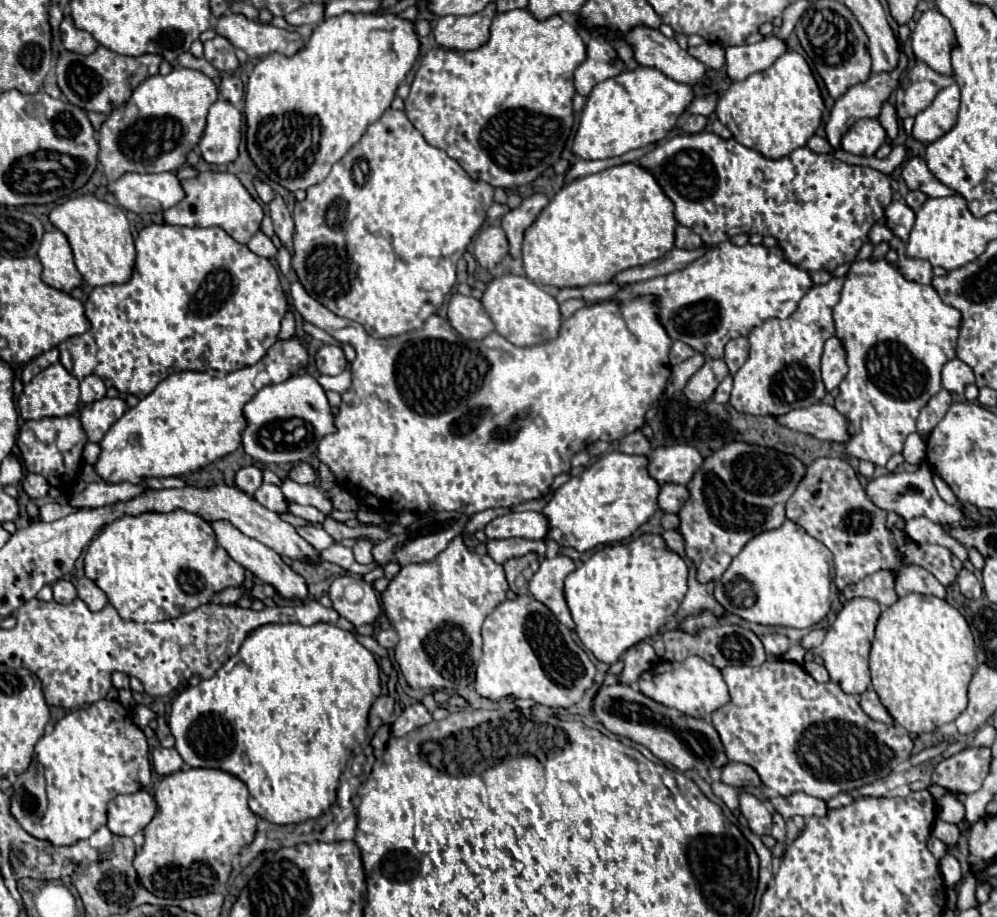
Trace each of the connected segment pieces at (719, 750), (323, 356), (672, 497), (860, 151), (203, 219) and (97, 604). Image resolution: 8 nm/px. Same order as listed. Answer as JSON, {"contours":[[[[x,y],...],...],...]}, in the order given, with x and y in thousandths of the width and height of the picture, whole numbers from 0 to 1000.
{"contours":[[[[605,747],[597,760],[597,780],[613,799],[647,812],[659,828],[679,836],[681,841],[711,841],[719,847],[731,832],[725,810],[713,788],[671,773],[631,747]]],[[[324,376],[316,387],[316,396],[324,409],[340,409],[346,402],[348,391],[340,376]]],[[[667,527],[661,538],[661,553],[667,559],[681,559],[683,551],[691,544],[691,533],[685,529],[675,529]]],[[[862,130],[858,132],[844,152],[844,162],[856,169],[874,171],[888,156],[890,145],[880,130]]],[[[204,186],[196,195],[182,197],[182,202],[188,213],[180,224],[163,232],[168,243],[186,248],[222,248],[240,265],[250,265],[250,261],[260,252],[264,228],[252,215],[246,202],[238,195],[238,191],[222,186]]],[[[81,629],[77,634],[77,647],[79,653],[83,653],[87,662],[93,666],[101,666],[107,660],[107,649],[89,629]]]]}

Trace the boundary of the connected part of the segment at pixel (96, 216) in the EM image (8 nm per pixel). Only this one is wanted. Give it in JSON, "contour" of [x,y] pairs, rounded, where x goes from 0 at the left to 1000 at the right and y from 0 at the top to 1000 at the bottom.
{"contour":[[[81,213],[57,224],[51,230],[51,243],[65,254],[75,278],[75,289],[91,313],[121,311],[129,306],[135,291],[135,267],[129,241],[121,228],[99,219],[95,213]]]}

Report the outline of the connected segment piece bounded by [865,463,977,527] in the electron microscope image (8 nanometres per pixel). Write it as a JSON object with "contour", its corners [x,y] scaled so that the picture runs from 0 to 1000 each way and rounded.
{"contour":[[[924,505],[922,511],[914,514],[914,516],[898,516],[898,518],[880,520],[880,522],[872,525],[868,535],[880,553],[884,553],[888,557],[898,557],[908,568],[918,566],[918,564],[930,564],[930,566],[934,566],[936,570],[942,570],[942,573],[956,573],[956,570],[962,570],[964,575],[980,573],[980,568],[974,566],[972,562],[968,562],[962,551],[952,551],[942,542],[940,533],[938,533],[938,527],[936,527],[936,514],[930,505]]]}

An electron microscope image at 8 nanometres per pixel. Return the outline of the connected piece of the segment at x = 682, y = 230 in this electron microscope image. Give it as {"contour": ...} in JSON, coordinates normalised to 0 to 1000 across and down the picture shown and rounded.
{"contour":[[[679,245],[677,248],[677,269],[681,272],[697,272],[697,269],[703,269],[705,263],[699,254],[695,254],[691,248],[685,248],[685,245]]]}

